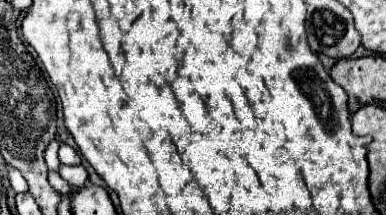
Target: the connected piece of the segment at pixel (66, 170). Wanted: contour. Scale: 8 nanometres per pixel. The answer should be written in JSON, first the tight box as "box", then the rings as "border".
{"box":[59,166,87,190],"border":[[[61,166],[59,176],[69,182],[73,190],[81,190],[81,186],[87,184],[87,170],[85,166]]]}

